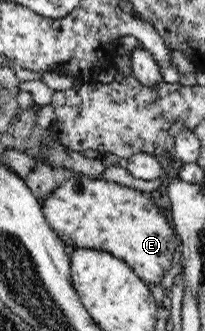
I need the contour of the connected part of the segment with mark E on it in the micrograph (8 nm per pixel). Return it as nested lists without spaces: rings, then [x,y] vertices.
[[[85,175],[65,181],[43,202],[47,222],[71,248],[108,252],[124,260],[145,284],[161,284],[175,262],[182,241],[153,196],[138,189]]]

